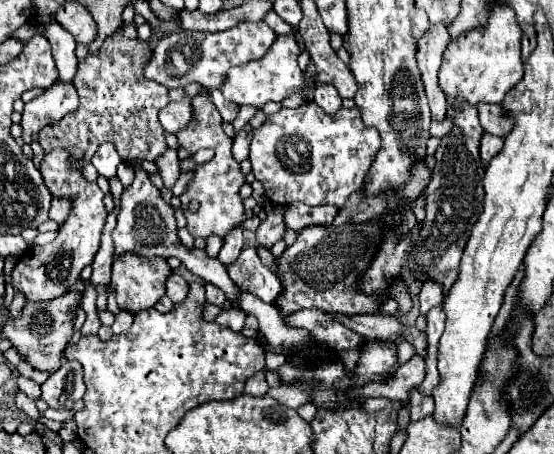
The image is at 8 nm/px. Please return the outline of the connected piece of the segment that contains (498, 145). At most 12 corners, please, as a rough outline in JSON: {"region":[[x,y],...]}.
{"region":[[484,134],[480,142],[482,164],[502,150],[504,140],[494,134]]}

